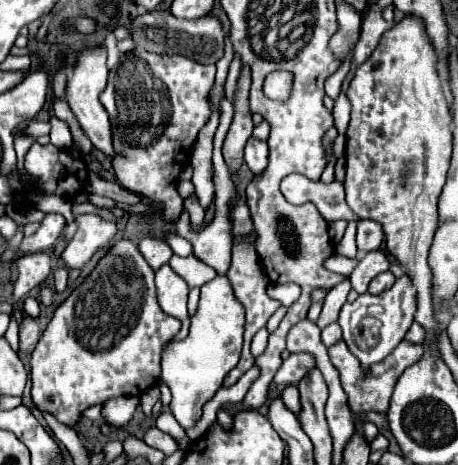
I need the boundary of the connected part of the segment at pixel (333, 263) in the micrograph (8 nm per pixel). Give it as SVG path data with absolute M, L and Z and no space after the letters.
M337 253L329 259L325 259L325 269L333 271L333 273L341 273L341 275L349 275L355 265L357 265L357 259L347 259L347 257L337 255Z

